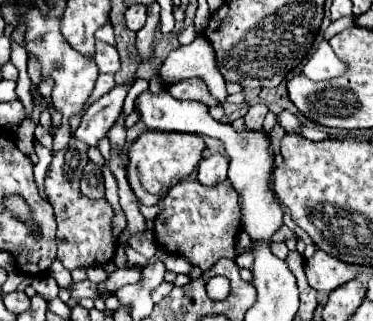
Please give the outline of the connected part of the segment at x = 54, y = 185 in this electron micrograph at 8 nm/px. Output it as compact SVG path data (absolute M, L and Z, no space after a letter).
M75 137L69 139L69 145L53 155L53 161L47 169L45 177L45 193L55 209L57 219L57 259L65 265L65 269L73 271L79 267L99 267L107 263L113 255L113 237L111 237L111 219L113 209L105 199L89 201L79 191L79 179L83 173L83 165L87 165L89 145Z

